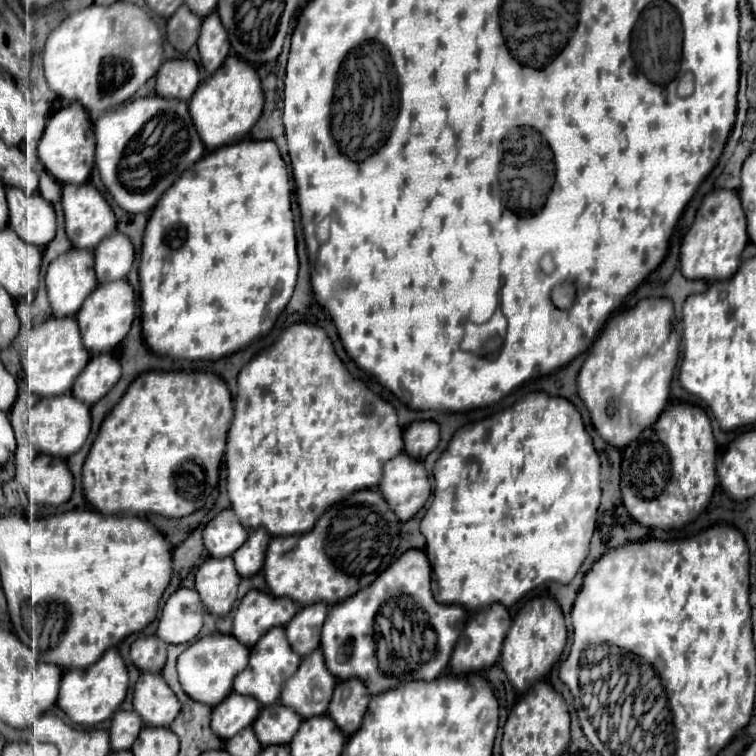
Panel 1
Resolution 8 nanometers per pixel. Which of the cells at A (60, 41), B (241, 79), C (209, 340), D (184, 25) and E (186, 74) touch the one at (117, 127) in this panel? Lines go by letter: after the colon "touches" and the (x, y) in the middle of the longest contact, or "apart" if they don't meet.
A: touches (114, 107)
B: touches (195, 128)
C: touches (176, 180)
D: apart
E: touches (171, 98)

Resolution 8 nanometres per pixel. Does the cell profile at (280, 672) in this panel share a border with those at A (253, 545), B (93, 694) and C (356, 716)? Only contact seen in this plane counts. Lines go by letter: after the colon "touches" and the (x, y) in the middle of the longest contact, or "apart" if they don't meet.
A: apart
B: apart
C: apart

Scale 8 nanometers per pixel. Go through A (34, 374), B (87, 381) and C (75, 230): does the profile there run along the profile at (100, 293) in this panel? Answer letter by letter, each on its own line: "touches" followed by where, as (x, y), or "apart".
A: touches (81, 338)
B: touches (102, 353)
C: apart

